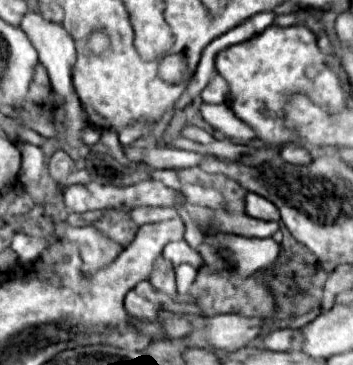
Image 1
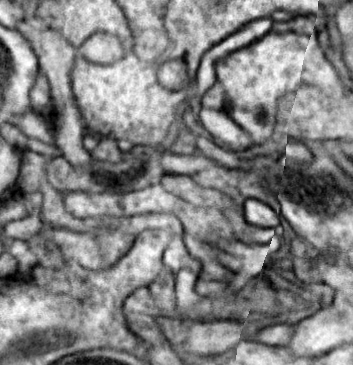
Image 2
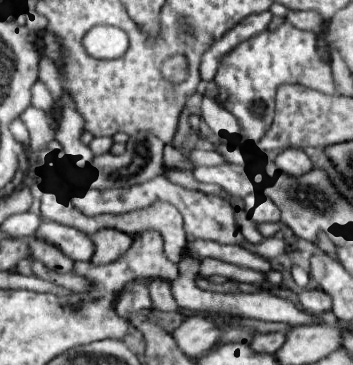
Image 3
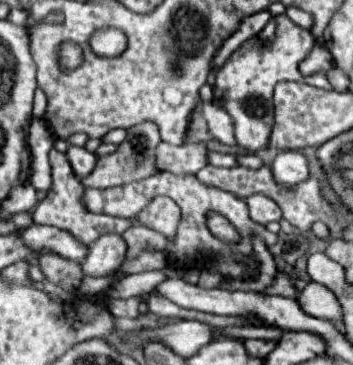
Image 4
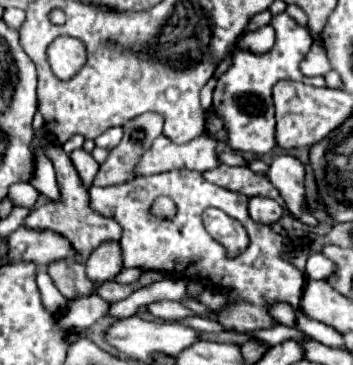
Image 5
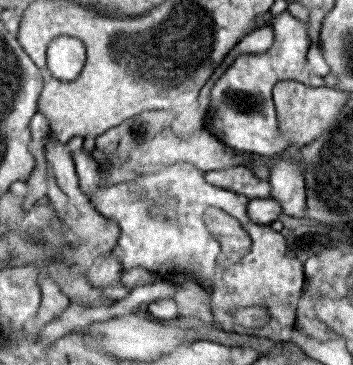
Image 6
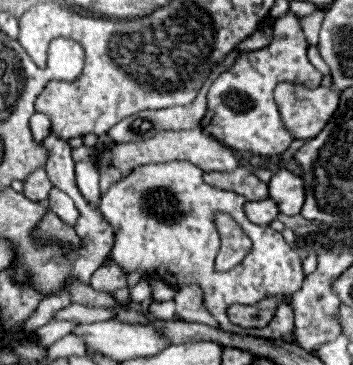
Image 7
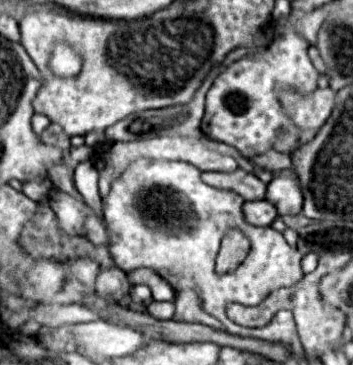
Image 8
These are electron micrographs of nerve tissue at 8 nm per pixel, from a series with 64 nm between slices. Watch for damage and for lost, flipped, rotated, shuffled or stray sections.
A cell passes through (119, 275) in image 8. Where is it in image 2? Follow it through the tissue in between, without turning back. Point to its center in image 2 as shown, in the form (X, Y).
(114, 245)

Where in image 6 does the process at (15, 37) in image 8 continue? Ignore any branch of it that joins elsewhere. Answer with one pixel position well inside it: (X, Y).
(10, 19)

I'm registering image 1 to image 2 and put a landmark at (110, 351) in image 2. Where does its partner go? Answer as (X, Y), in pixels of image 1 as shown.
(111, 345)

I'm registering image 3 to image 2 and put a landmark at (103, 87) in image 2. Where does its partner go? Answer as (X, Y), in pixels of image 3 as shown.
(104, 81)

